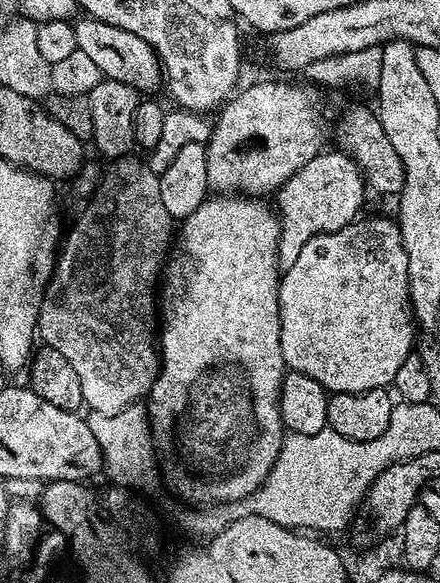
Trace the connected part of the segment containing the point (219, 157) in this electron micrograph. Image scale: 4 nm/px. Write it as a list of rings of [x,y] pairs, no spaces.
[[[262,80],[259,84],[250,84],[246,89],[235,91],[230,99],[226,101],[217,113],[218,121],[215,119],[212,124],[210,140],[206,143],[206,157],[208,158],[208,189],[214,194],[237,194],[240,196],[248,196],[251,198],[266,198],[266,195],[277,193],[284,182],[288,182],[288,178],[292,178],[292,174],[296,174],[296,170],[300,170],[300,166],[308,166],[308,162],[312,162],[312,158],[319,156],[327,147],[326,139],[332,136],[332,120],[329,120],[330,108],[326,105],[326,100],[322,97],[323,89],[318,86],[307,86],[305,83],[285,84],[282,80]]]

